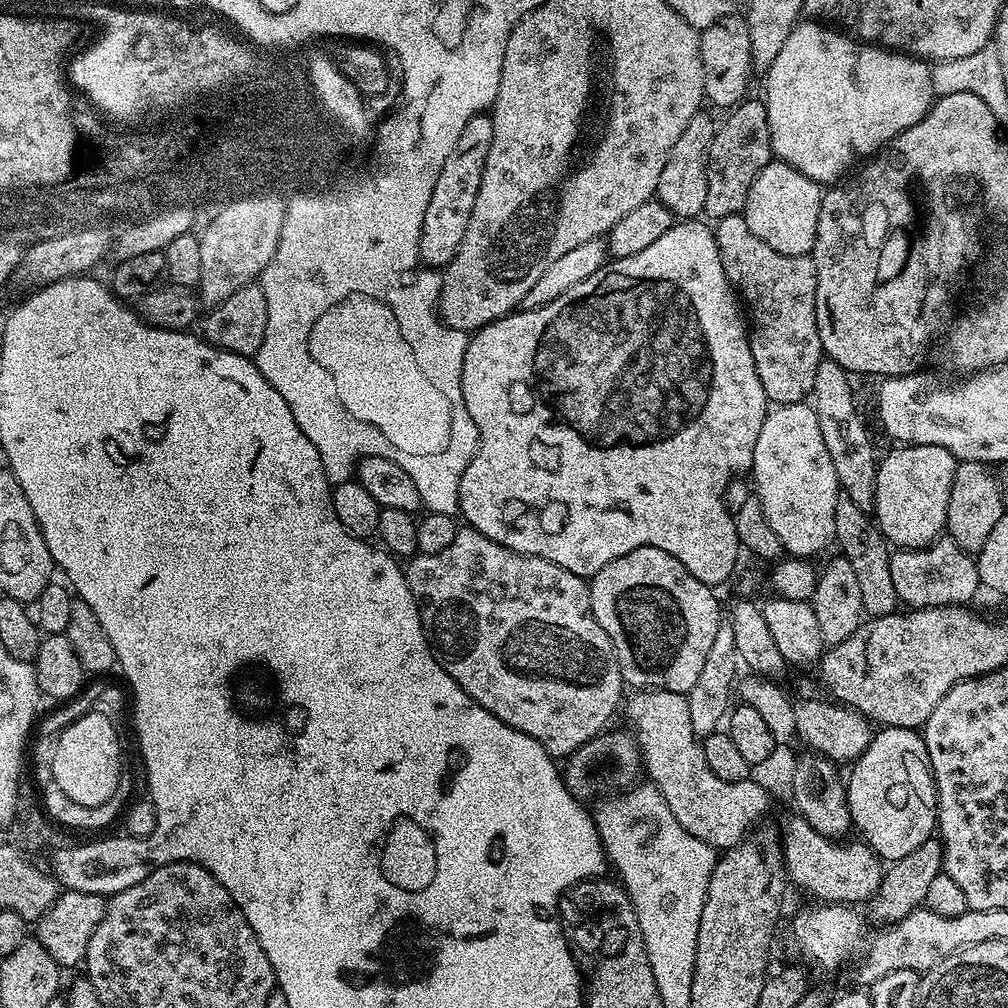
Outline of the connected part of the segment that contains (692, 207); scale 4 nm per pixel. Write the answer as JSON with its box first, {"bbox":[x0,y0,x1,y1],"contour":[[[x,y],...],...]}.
{"bbox":[655,111,718,218],"contour":[[[707,111],[696,112],[694,118],[690,118],[686,130],[682,130],[678,142],[674,142],[674,146],[670,149],[670,154],[666,158],[666,166],[662,166],[662,174],[658,177],[655,199],[661,200],[672,211],[673,217],[676,218],[699,217],[706,206],[706,178],[708,177],[708,158],[706,154],[710,150],[710,142],[714,138],[718,127],[717,121],[715,119],[712,121],[711,114],[713,115],[713,113]]]}

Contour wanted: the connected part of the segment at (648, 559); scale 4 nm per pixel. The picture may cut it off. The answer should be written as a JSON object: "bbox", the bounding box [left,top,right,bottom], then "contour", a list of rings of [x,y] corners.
{"bbox":[588,548,722,694],"contour":[[[657,548],[630,550],[630,554],[622,554],[622,558],[606,562],[606,566],[602,566],[602,570],[591,577],[588,589],[592,613],[614,646],[625,685],[636,690],[661,688],[687,694],[698,682],[706,654],[717,637],[722,610],[712,593],[715,591],[709,585],[698,582],[698,578],[694,578],[694,574],[690,574],[690,570],[686,570],[678,558]]]}

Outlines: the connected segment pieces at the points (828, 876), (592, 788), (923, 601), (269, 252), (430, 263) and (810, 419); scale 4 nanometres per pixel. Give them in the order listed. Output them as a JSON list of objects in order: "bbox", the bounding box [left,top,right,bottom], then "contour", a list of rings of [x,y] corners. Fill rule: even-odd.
[{"bbox":[782,818,885,906],"contour":[[[794,818],[785,826],[784,832],[782,828],[782,847],[784,849],[784,867],[788,870],[791,883],[796,884],[800,888],[805,888],[812,896],[817,896],[817,901],[827,902],[830,904],[846,904],[849,906],[860,906],[860,903],[871,901],[872,896],[878,890],[884,873],[885,865],[879,856],[863,842],[855,842],[856,844],[840,844],[839,839],[831,836],[823,836],[818,834],[818,830],[814,830],[814,826],[810,826],[810,822],[806,822],[801,818]]]},{"bbox":[562,730,642,802],"contour":[[[605,730],[581,748],[577,748],[567,757],[562,772],[566,777],[568,789],[581,802],[599,801],[601,798],[612,798],[623,794],[641,779],[642,761],[640,747],[627,731],[612,732]],[[640,776],[640,777],[639,777]]]},{"bbox":[890,538,982,610],"contour":[[[951,538],[934,540],[924,548],[893,551],[890,556],[890,571],[899,603],[912,610],[964,606],[982,588],[973,553],[962,551]]]},{"bbox":[198,192,285,305],"contour":[[[260,192],[257,196],[244,196],[241,200],[226,205],[205,226],[204,233],[199,233],[198,295],[201,305],[221,304],[230,294],[234,294],[234,290],[253,283],[259,277],[276,253],[284,221],[285,203],[283,195],[275,196],[272,192]]]},{"bbox":[420,115,493,269],"contour":[[[491,115],[470,118],[470,122],[466,122],[466,130],[458,134],[458,142],[454,150],[450,150],[450,158],[446,158],[446,166],[442,166],[438,182],[434,182],[434,194],[430,194],[430,206],[426,206],[420,227],[420,258],[429,268],[443,269],[452,261],[454,254],[458,254],[458,246],[462,246],[462,234],[466,234],[470,210],[474,210],[474,198],[478,198],[478,186],[482,182],[493,134]]]},{"bbox":[751,403,842,558],"contour":[[[811,403],[782,404],[769,411],[766,422],[762,422],[762,431],[758,433],[758,442],[754,442],[751,476],[756,483],[755,495],[760,497],[762,510],[766,510],[766,522],[770,522],[774,534],[778,534],[778,542],[782,542],[785,553],[808,558],[813,555],[811,552],[820,552],[827,546],[835,534],[835,504],[842,491]]]}]

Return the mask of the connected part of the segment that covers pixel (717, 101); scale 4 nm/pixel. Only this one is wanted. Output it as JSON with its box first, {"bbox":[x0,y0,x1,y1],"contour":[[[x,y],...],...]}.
{"bbox":[700,15,752,110],"contour":[[[743,15],[723,16],[714,26],[700,32],[700,53],[702,54],[702,74],[704,94],[713,109],[731,110],[749,95],[748,83],[752,80],[752,43],[750,26]]]}

